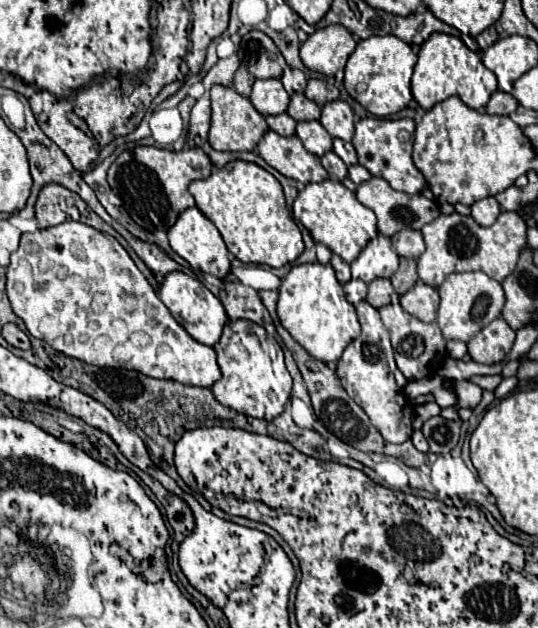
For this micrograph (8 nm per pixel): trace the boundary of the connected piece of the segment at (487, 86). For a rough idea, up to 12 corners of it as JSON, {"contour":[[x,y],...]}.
{"contour":[[432,33],[412,95],[422,109],[452,95],[482,109],[494,73],[462,39]]}

